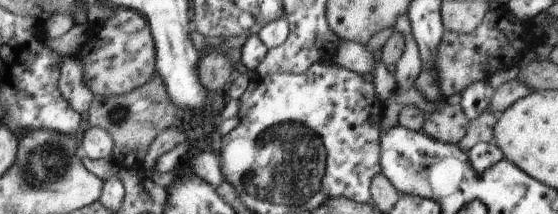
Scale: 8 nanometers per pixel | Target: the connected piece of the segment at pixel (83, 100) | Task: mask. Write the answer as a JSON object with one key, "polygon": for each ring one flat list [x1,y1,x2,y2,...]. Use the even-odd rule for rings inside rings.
{"polygon":[[69,55,60,67,60,92,73,106,75,113,85,113,92,100,92,93,83,84,79,59]]}

